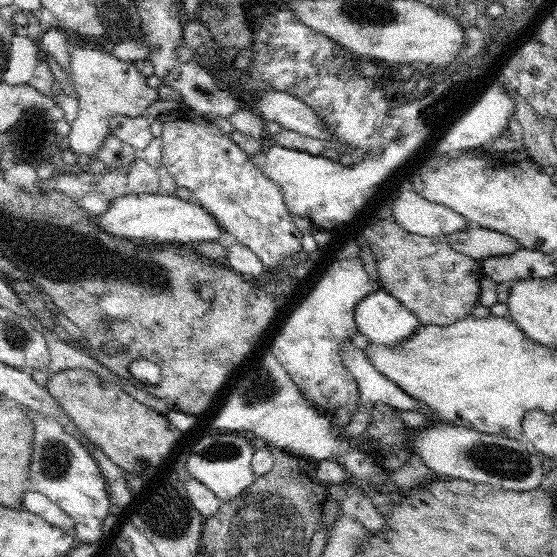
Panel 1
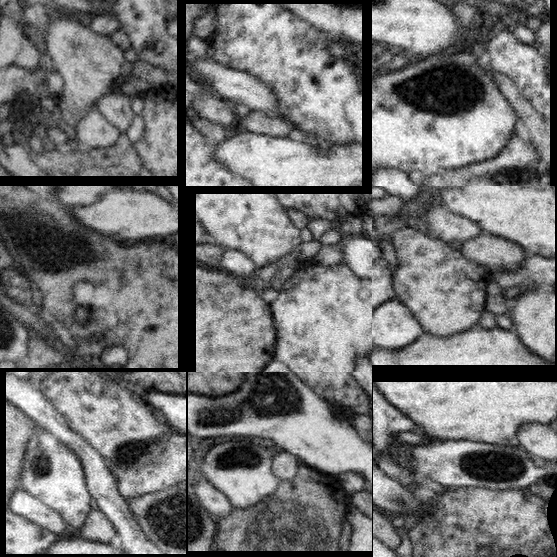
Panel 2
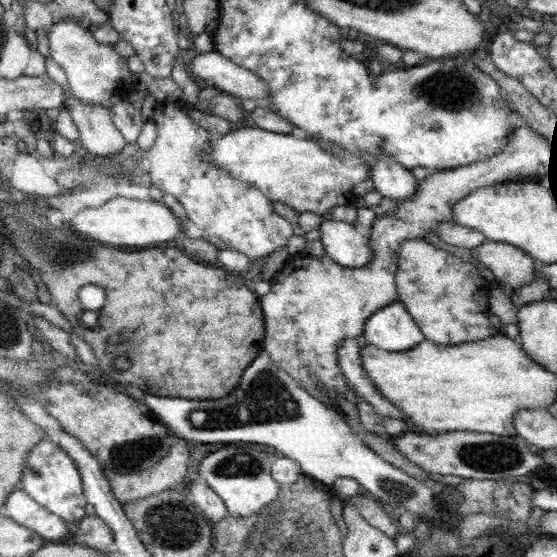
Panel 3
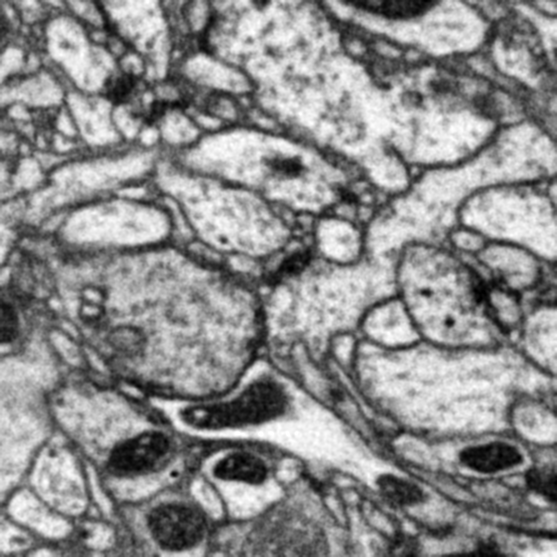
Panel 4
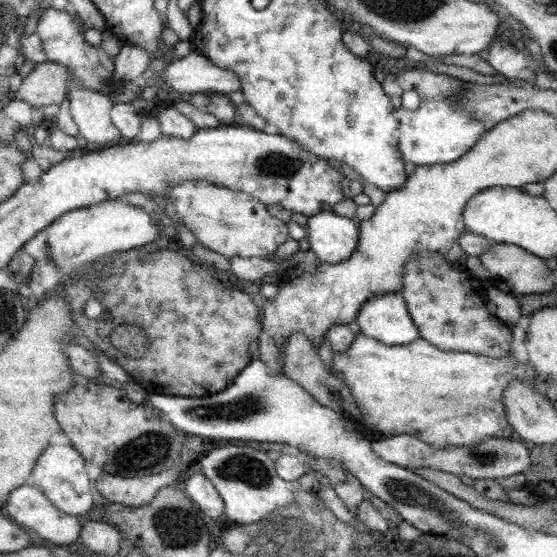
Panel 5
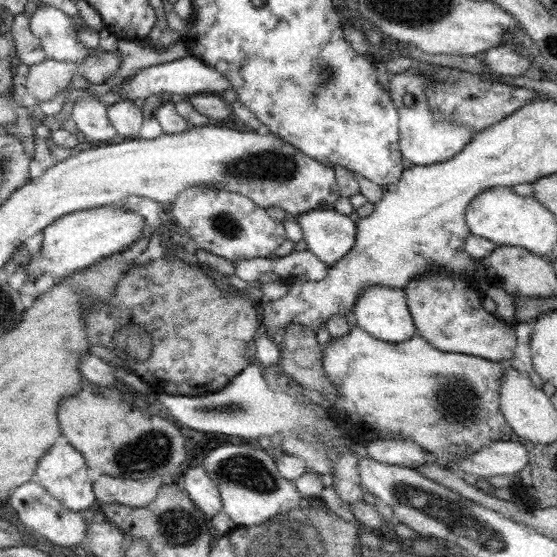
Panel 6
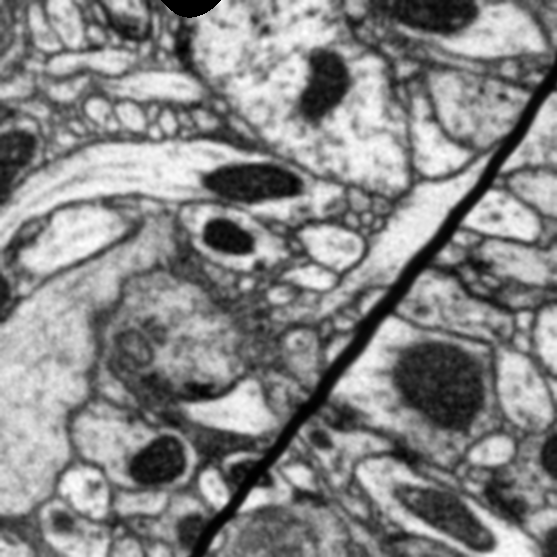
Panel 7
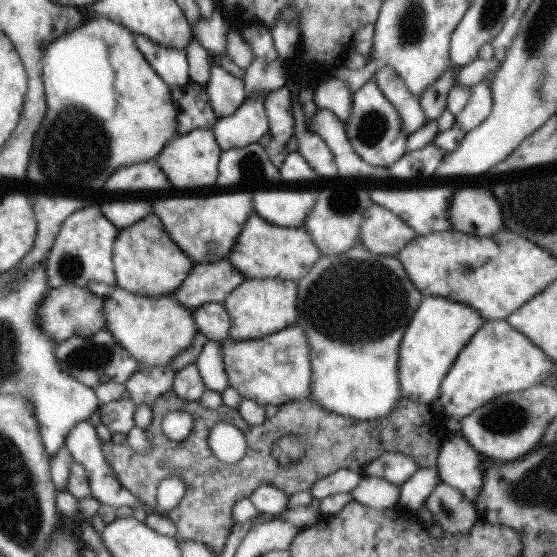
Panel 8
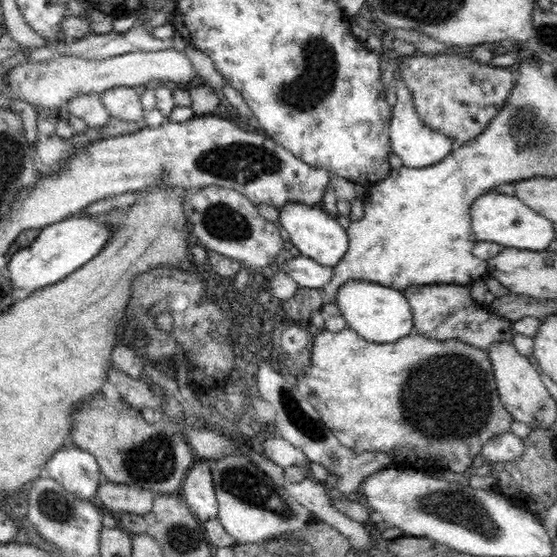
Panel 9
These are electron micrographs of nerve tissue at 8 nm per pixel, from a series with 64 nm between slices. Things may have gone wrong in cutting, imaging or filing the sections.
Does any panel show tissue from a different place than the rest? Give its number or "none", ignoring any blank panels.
8

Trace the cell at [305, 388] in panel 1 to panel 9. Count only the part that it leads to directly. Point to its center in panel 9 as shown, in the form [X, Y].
[415, 234]

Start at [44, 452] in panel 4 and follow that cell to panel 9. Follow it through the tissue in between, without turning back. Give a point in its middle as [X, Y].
[79, 474]

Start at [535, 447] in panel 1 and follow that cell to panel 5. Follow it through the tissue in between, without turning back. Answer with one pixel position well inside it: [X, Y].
[532, 417]

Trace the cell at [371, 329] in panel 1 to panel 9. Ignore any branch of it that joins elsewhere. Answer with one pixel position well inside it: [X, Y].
[380, 315]

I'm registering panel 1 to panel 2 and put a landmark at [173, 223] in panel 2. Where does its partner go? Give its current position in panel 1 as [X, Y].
[196, 230]

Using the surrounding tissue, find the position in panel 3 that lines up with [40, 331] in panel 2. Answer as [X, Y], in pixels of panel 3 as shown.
[48, 335]

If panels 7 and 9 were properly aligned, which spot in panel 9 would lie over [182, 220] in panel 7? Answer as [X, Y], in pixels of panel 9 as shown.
[182, 208]

